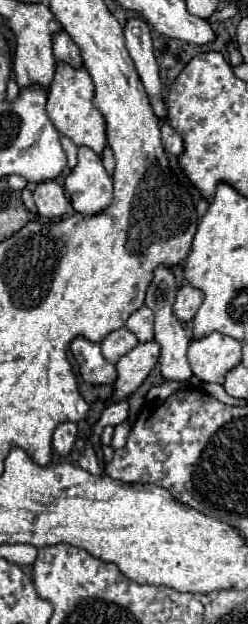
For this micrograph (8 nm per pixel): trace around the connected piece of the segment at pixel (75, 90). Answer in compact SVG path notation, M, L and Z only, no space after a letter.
M59 63L55 69L55 79L49 87L47 115L61 135L69 137L77 147L89 147L99 157L103 157L103 151L107 147L107 129L105 119L101 111L95 107L93 99L95 99L95 87L89 73L85 69L73 69L67 63Z

